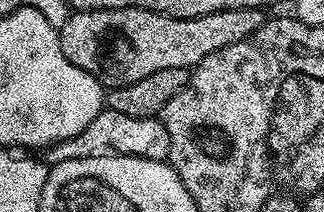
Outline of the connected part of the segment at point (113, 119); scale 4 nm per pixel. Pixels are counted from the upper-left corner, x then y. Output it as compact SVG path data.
M106 107L99 116L91 119L88 127L83 127L83 131L79 131L79 135L60 141L58 145L49 146L44 150L43 157L49 163L114 155L168 162L170 151L171 139L167 135L167 127L157 117L135 119L131 115L119 115L119 111Z

